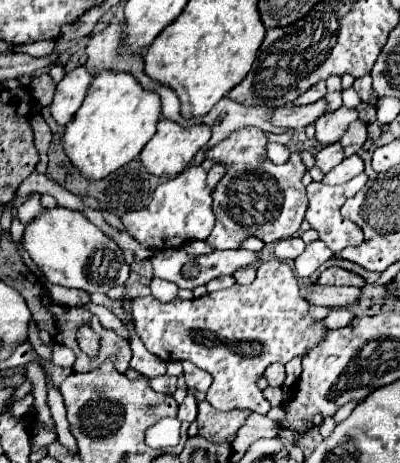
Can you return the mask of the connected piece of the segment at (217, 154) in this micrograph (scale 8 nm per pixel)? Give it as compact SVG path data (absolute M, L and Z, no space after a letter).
M239 128L239 132L231 132L227 140L221 140L217 148L207 150L205 158L211 158L227 168L213 190L213 210L223 210L223 220L215 220L215 228L205 240L205 244L213 250L239 248L249 236L261 238L265 244L269 244L289 238L299 230L307 210L305 186L301 182L307 168L297 152L287 164L273 164L267 158L265 146L265 132L259 132L259 128Z

